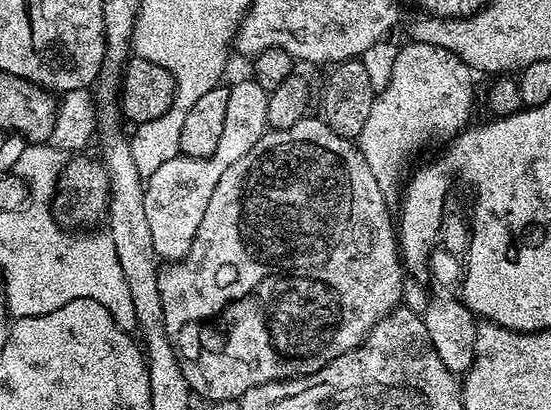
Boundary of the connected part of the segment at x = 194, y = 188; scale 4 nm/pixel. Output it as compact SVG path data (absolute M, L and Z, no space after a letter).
M246 78L242 84L232 85L227 98L227 118L223 121L223 135L219 137L219 146L215 146L215 154L203 158L177 155L171 162L163 162L155 174L145 180L145 197L143 210L147 210L147 223L151 229L151 243L155 246L158 261L176 262L184 260L191 250L191 242L195 242L195 234L199 234L199 226L203 222L203 214L207 214L207 206L211 203L211 194L215 186L219 186L219 178L247 150L263 138L269 128L267 122L267 102L269 93L263 90L252 79Z

